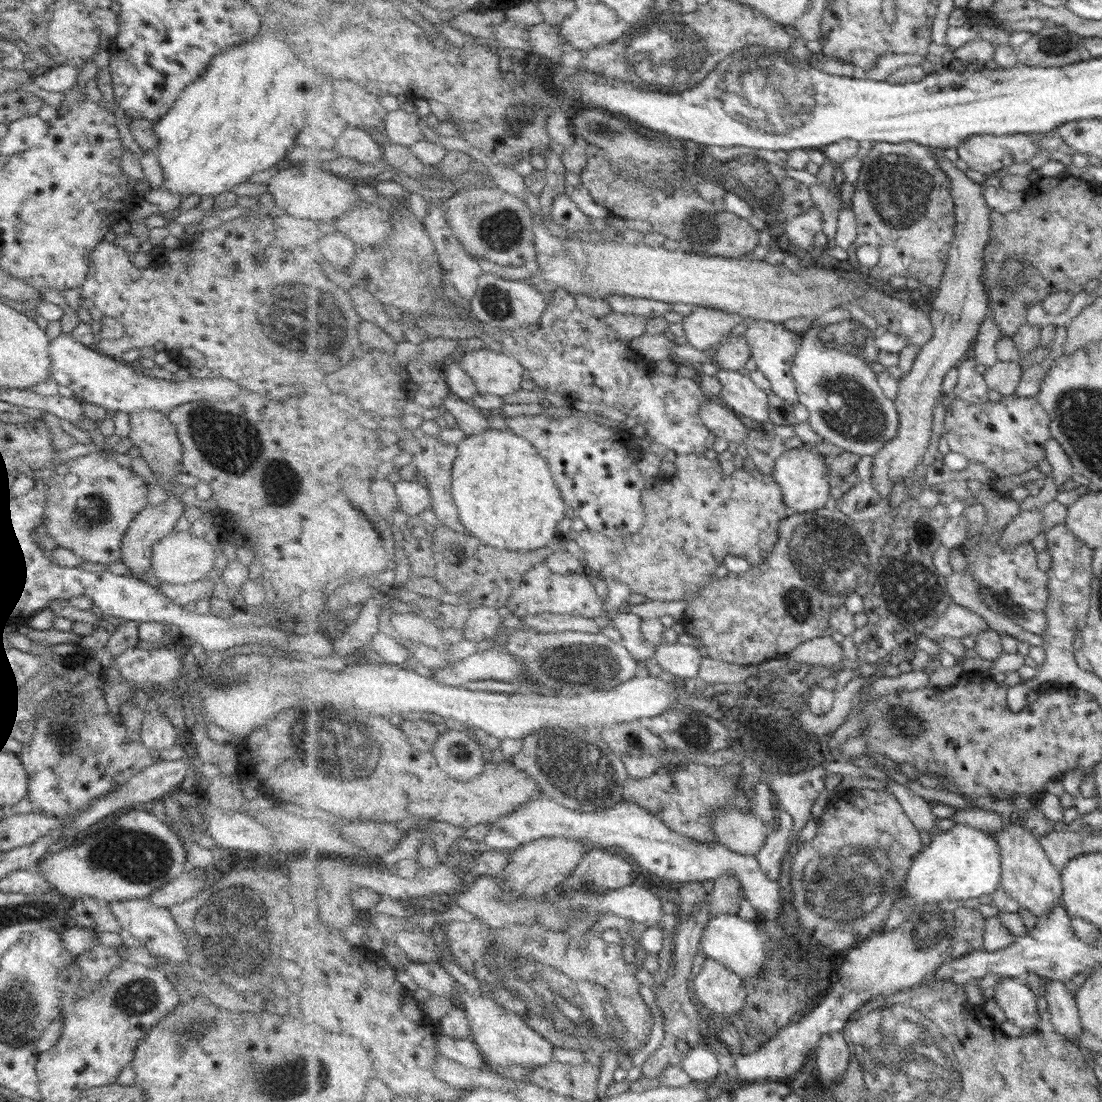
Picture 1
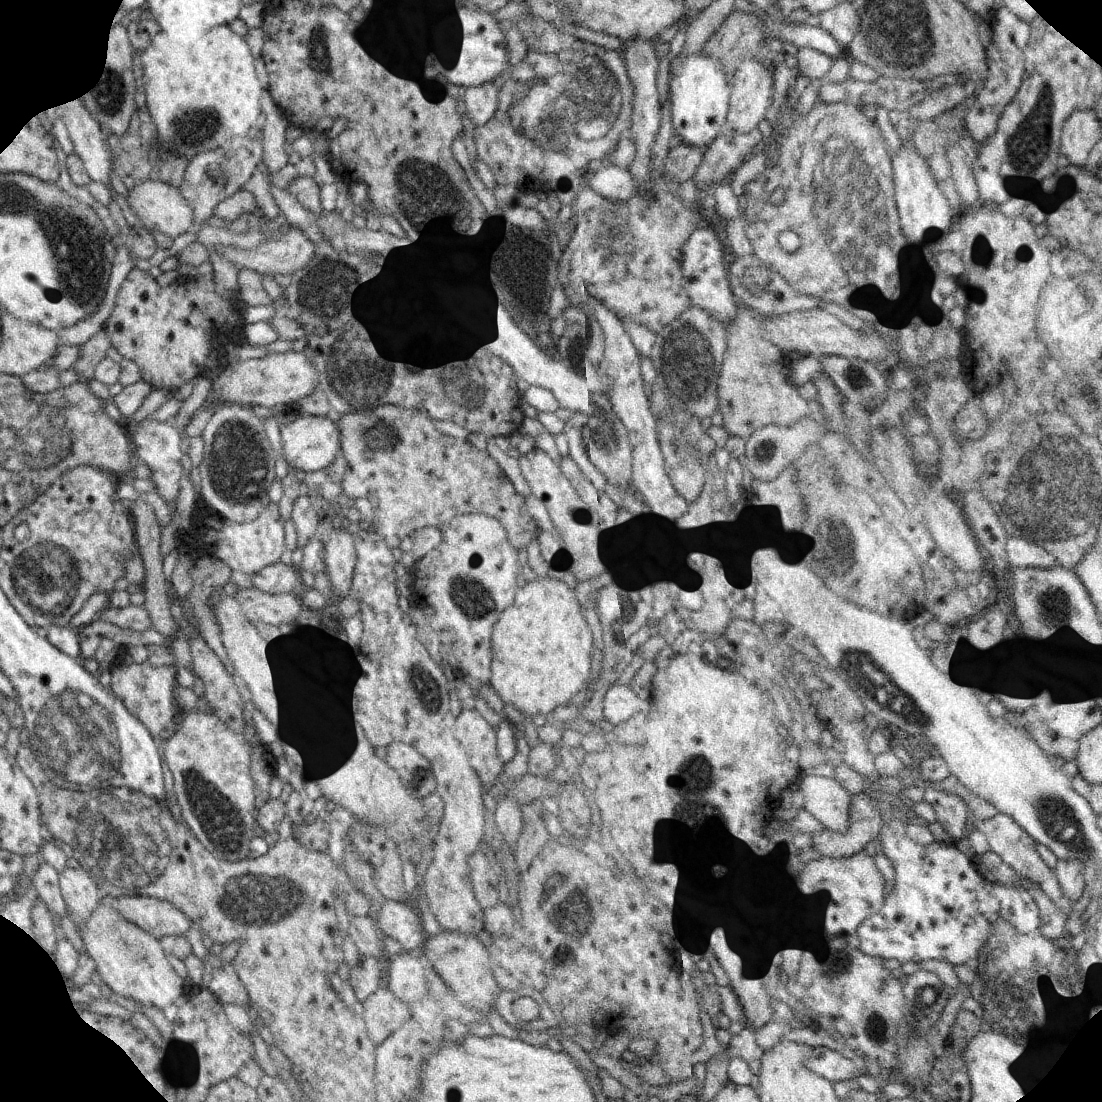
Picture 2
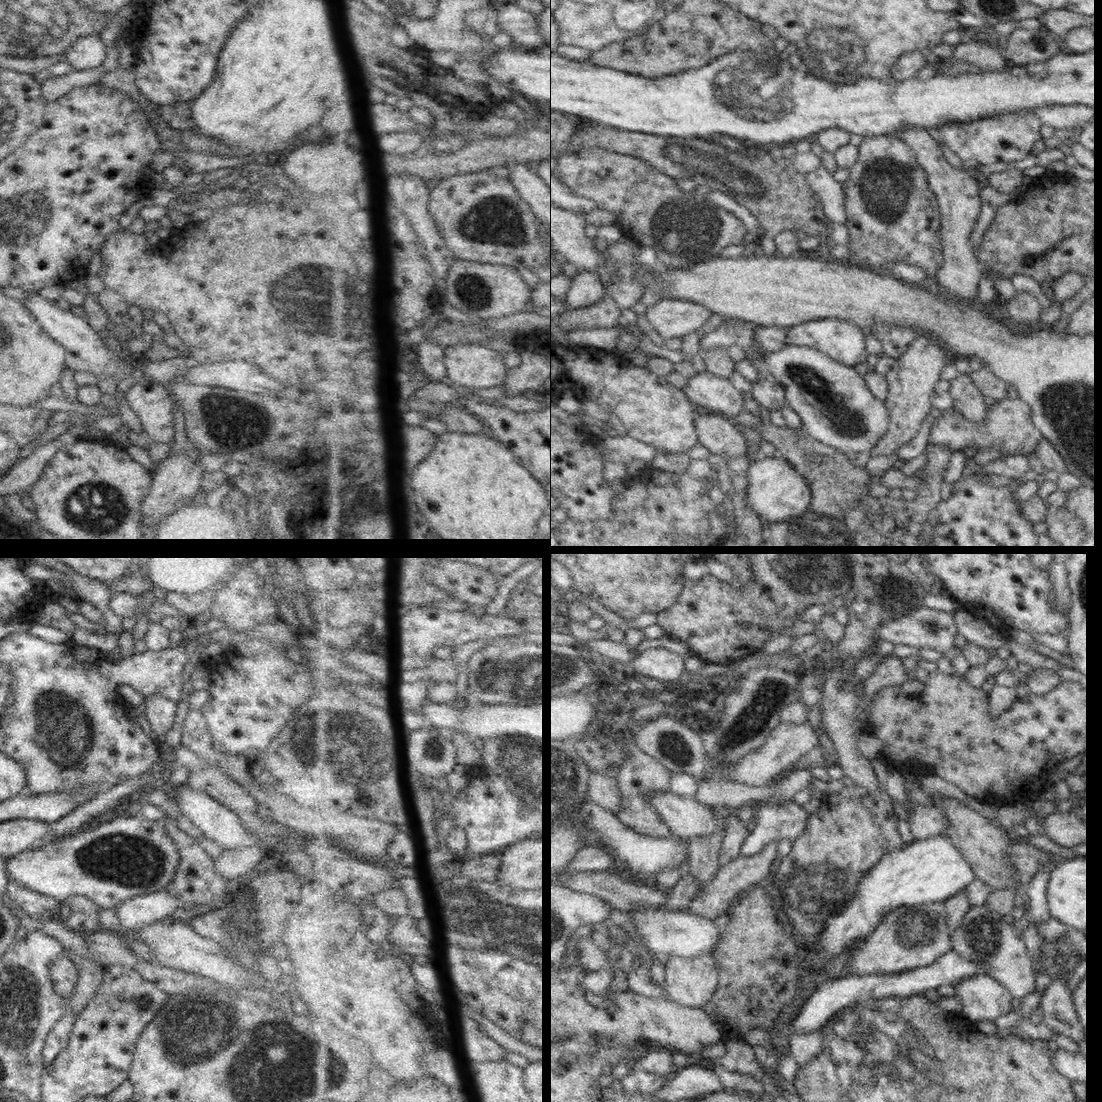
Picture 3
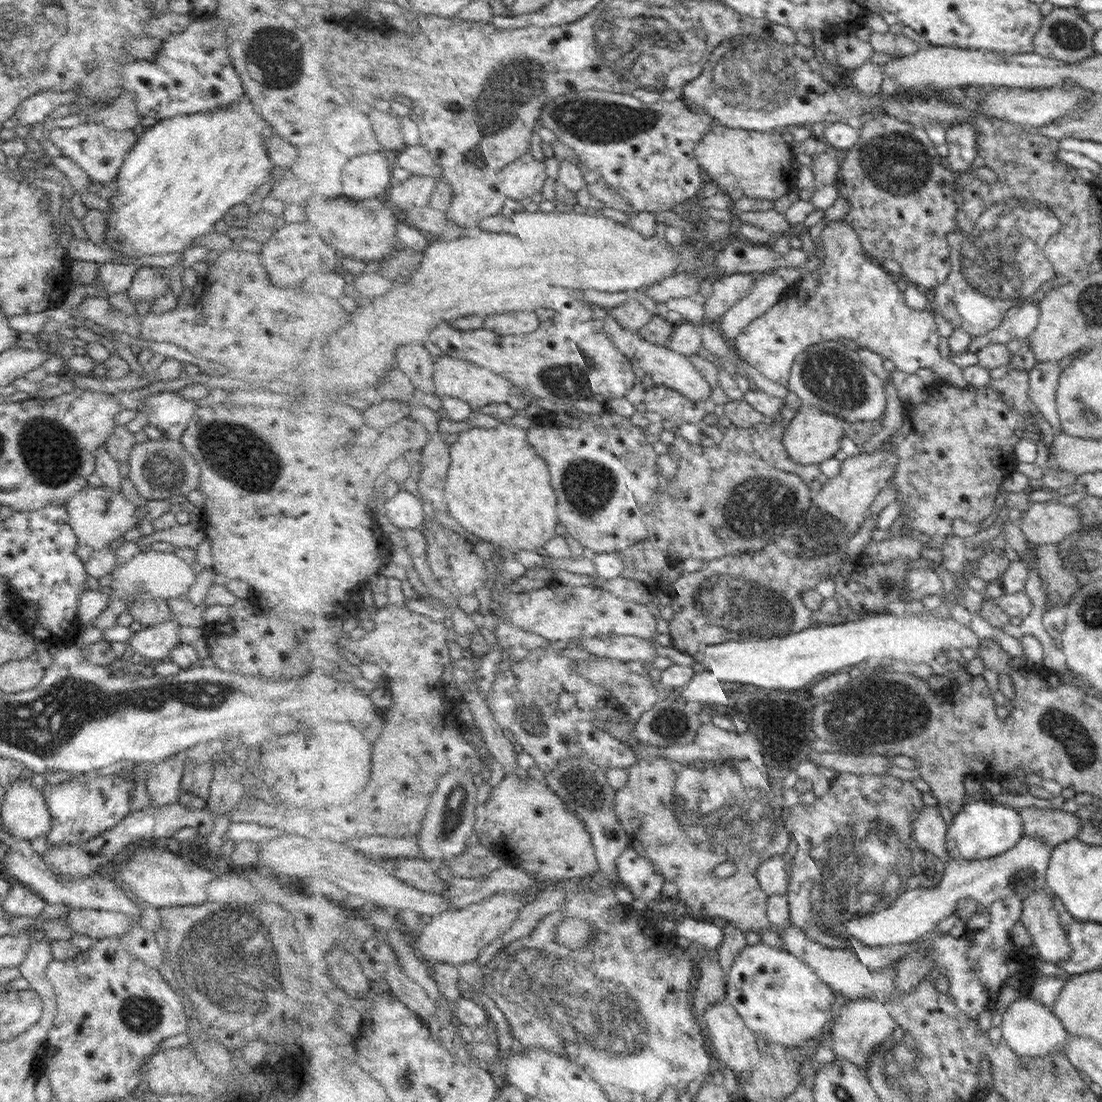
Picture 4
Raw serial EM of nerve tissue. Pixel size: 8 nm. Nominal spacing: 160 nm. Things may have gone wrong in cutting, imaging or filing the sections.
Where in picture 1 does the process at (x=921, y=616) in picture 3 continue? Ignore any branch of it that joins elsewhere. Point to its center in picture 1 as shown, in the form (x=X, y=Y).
(x=961, y=621)

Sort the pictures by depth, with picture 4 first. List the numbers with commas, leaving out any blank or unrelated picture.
4, 2, 1, 3

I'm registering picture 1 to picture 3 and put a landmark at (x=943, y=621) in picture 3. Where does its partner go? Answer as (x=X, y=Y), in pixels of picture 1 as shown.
(x=964, y=618)

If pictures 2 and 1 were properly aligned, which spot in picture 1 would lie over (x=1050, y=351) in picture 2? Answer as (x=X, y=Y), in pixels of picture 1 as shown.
(x=329, y=1037)

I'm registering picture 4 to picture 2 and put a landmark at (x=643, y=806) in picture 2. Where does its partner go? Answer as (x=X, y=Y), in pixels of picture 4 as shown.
(x=321, y=454)

